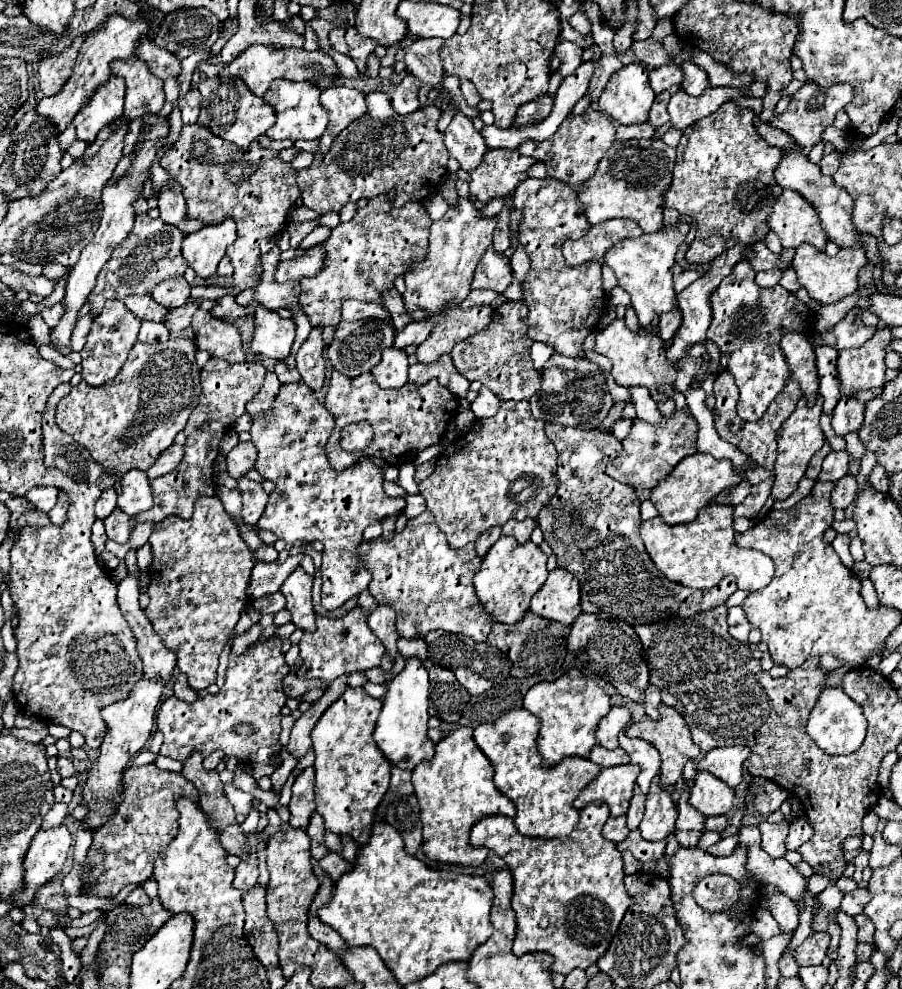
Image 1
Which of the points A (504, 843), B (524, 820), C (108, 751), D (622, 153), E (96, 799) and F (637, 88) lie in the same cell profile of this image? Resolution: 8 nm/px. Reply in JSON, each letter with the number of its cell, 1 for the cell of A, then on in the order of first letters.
{"A":1,"B":2,"C":3,"D":4,"E":3,"F":5}

